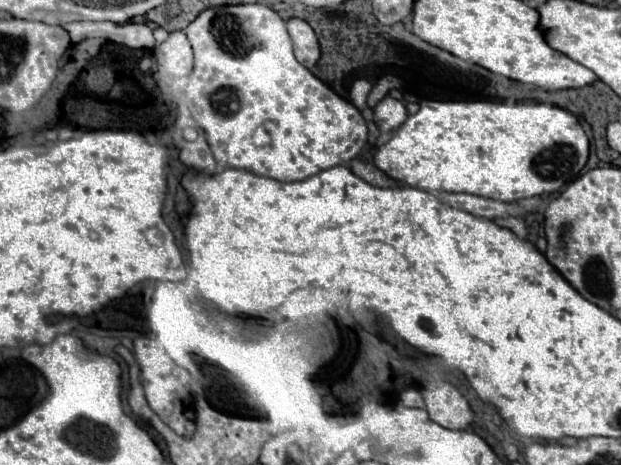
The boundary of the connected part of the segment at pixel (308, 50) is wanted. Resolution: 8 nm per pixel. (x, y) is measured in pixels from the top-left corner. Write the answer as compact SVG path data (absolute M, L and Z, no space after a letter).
M288 19L286 25L288 25L288 33L292 37L292 43L294 43L296 59L304 67L312 69L316 65L316 61L320 59L320 45L318 45L316 33L302 19Z

